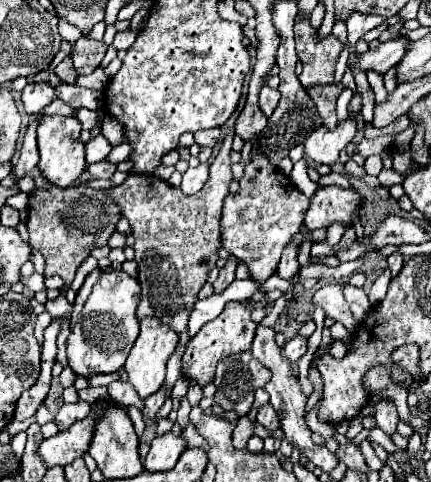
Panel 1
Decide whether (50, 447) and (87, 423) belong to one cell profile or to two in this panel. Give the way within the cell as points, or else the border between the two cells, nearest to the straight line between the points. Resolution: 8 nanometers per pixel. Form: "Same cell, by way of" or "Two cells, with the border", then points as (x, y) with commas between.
Same cell, by way of (58, 442)

